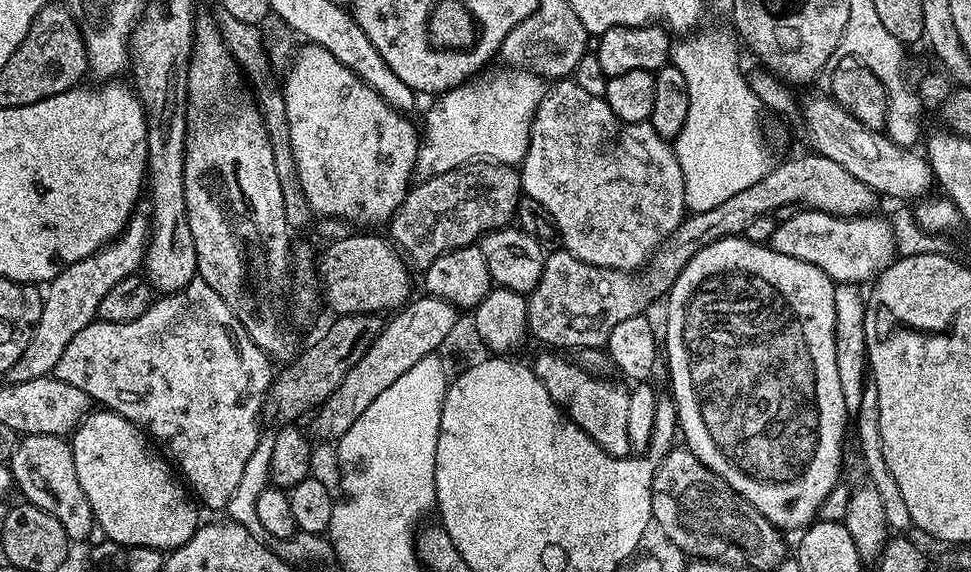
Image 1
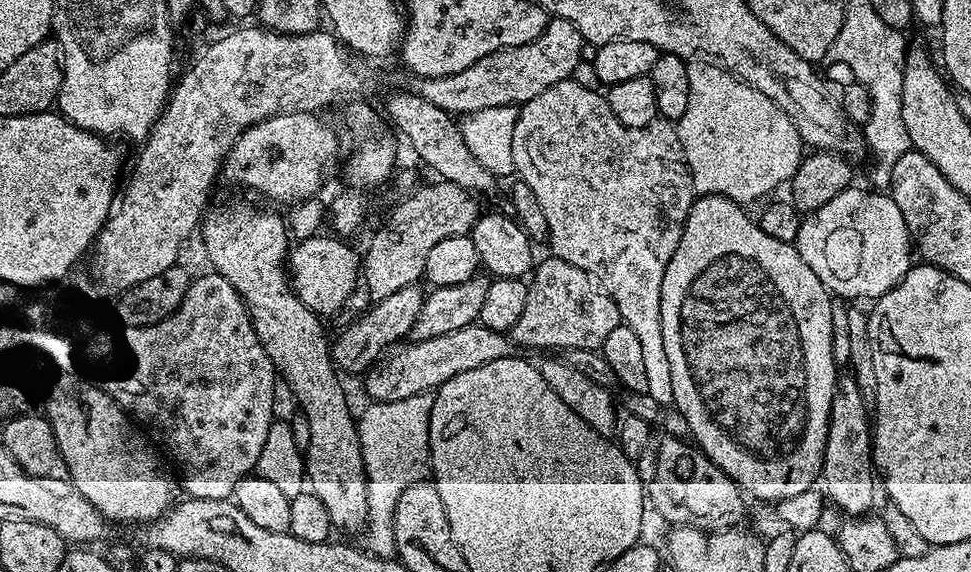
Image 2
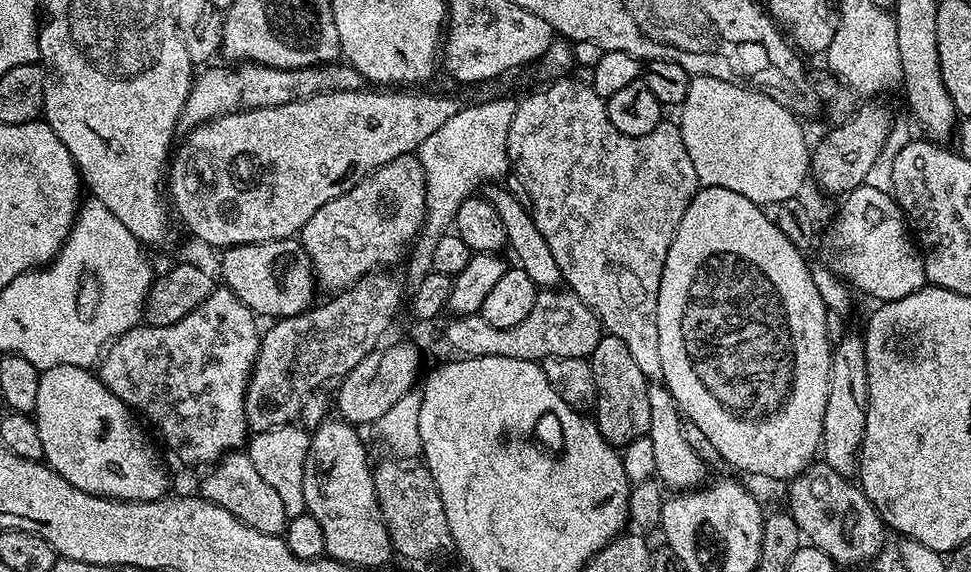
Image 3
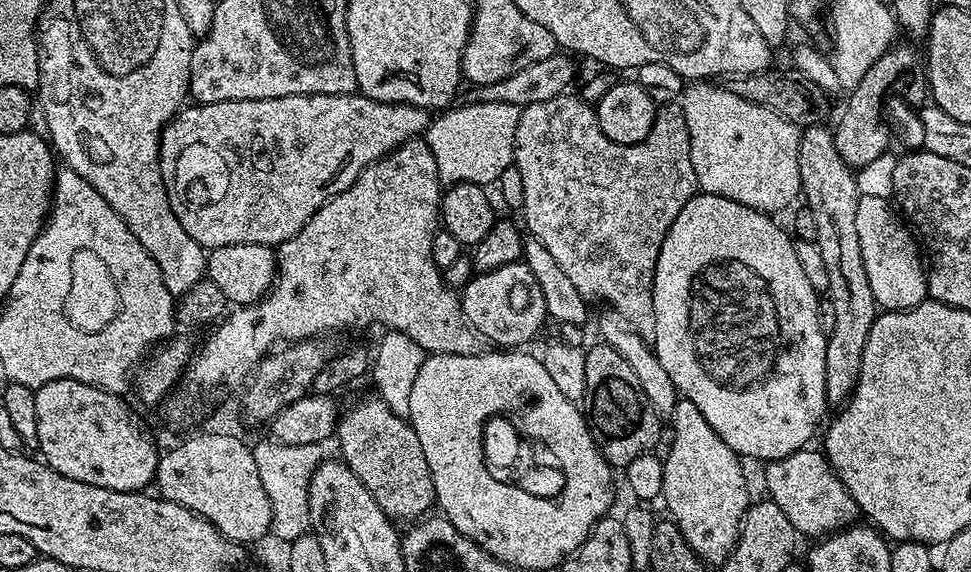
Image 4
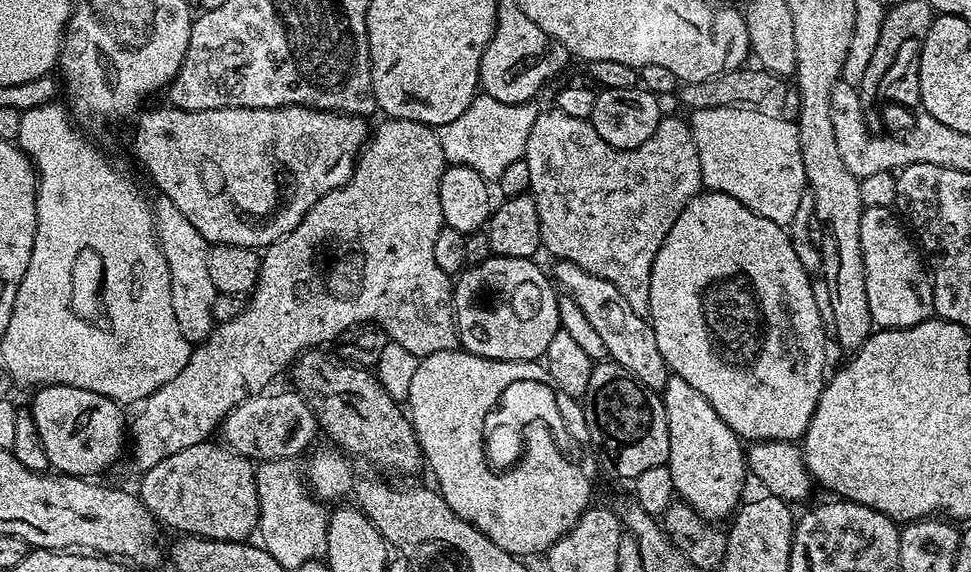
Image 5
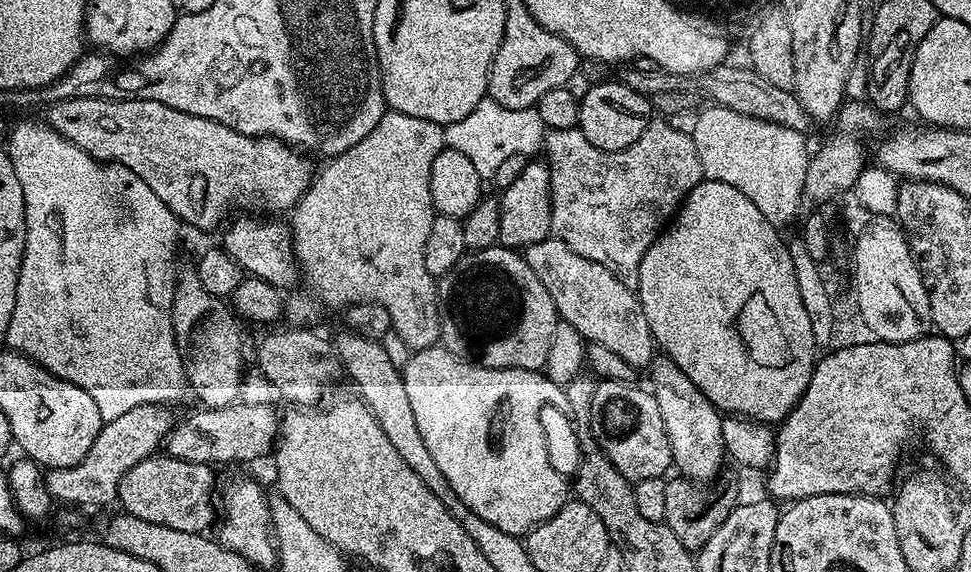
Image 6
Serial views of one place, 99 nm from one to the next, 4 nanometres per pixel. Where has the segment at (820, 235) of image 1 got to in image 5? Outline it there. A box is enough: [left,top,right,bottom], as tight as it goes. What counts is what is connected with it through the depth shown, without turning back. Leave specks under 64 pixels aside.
[860,206,933,329]

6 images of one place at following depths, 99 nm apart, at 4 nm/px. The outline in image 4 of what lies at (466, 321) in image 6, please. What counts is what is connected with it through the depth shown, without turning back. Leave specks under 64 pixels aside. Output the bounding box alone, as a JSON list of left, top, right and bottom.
[460,262,549,350]

